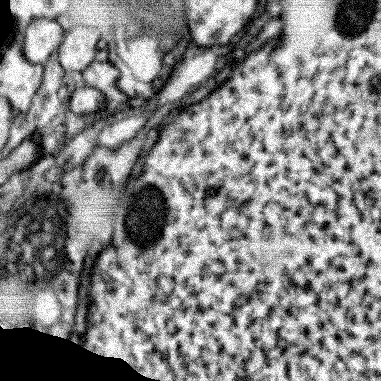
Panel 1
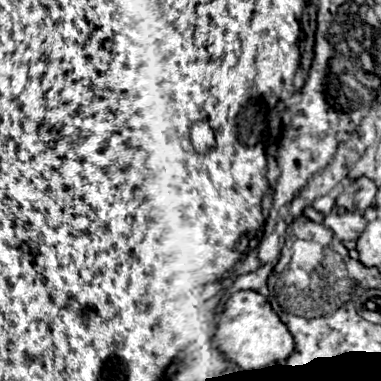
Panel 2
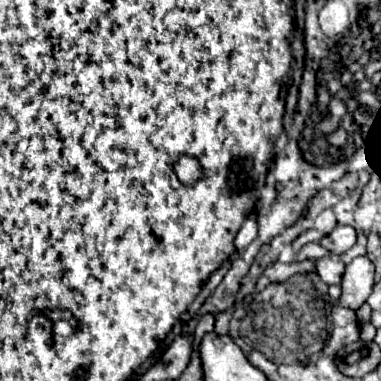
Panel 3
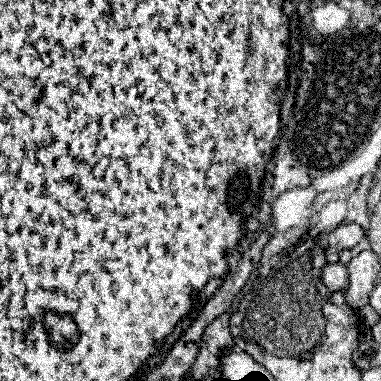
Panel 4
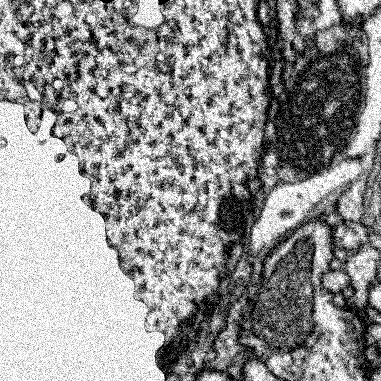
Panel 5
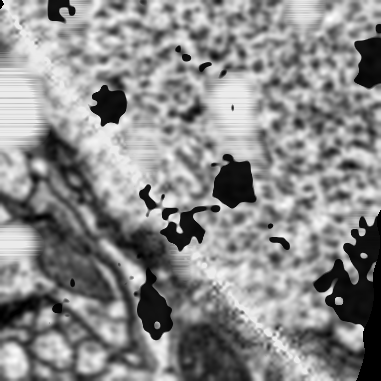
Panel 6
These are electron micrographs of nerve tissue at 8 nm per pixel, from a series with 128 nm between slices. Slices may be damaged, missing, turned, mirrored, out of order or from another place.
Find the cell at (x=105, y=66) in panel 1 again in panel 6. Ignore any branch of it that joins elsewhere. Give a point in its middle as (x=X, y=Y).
(x=45, y=318)

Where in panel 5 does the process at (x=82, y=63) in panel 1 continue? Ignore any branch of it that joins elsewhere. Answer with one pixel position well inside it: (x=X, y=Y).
(x=362, y=268)

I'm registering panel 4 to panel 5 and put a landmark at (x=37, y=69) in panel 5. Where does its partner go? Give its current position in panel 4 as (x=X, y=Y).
(x=52, y=50)

